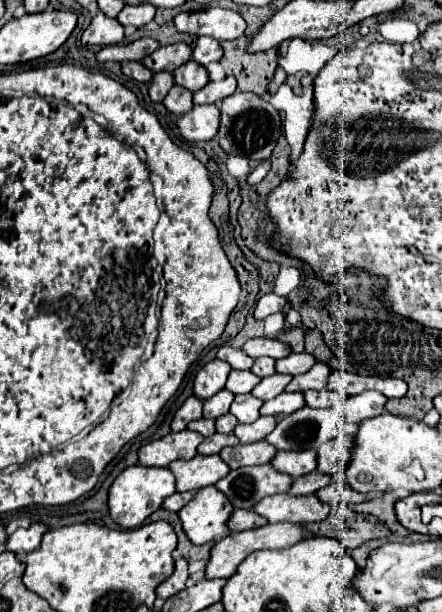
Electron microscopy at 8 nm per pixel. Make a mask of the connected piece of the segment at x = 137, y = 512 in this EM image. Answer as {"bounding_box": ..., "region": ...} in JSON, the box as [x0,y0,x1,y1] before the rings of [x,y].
{"bounding_box":[109,463,175,529],"region":[[[141,463],[125,467],[109,487],[109,515],[123,529],[139,527],[171,493],[175,493],[175,477],[167,467],[143,467]]]}

